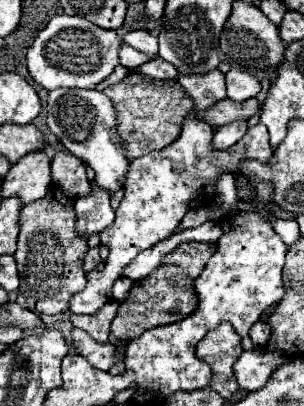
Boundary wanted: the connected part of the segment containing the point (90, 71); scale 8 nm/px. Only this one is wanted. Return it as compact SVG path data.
M54 16L28 48L28 72L36 84L54 88L94 88L118 66L118 46L122 36L114 30L102 30L80 16Z

